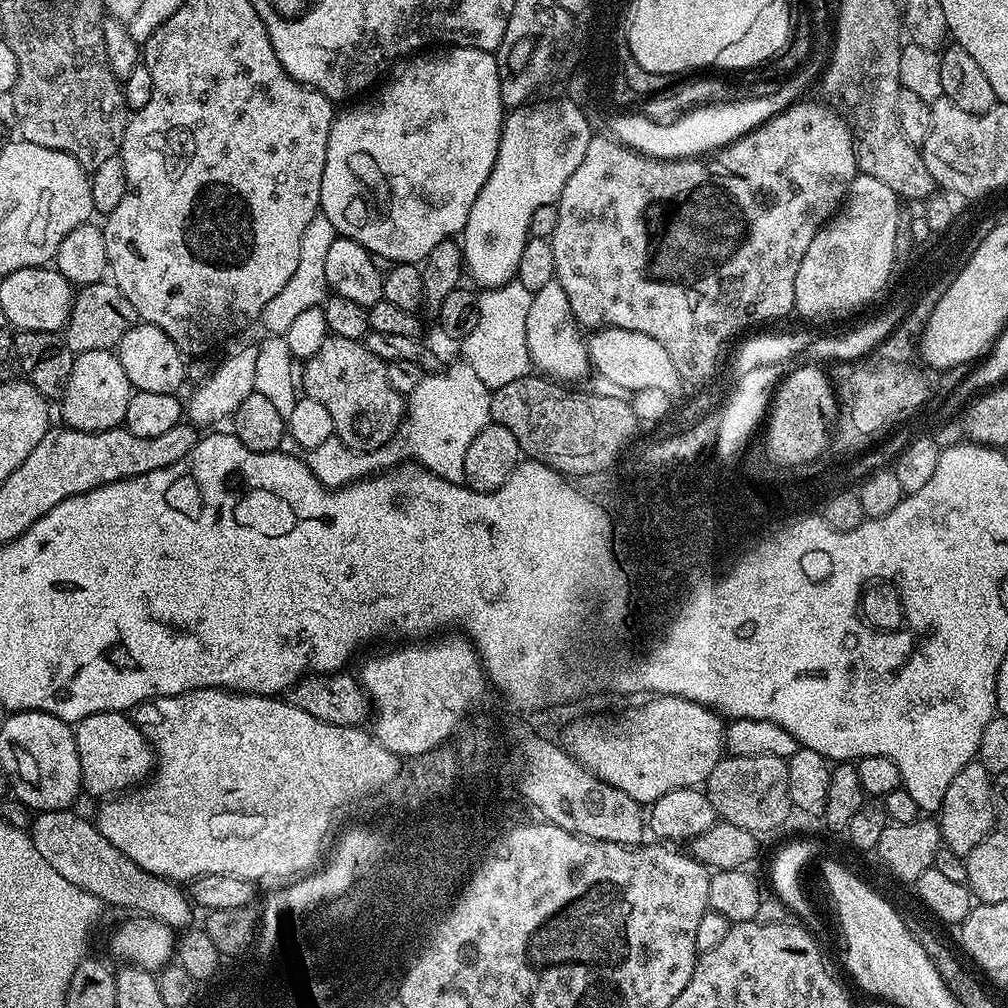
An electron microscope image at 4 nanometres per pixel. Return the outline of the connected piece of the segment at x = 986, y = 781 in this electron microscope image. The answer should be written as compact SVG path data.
M973 762L962 766L958 774L954 774L954 782L946 786L946 798L938 813L940 835L946 848L954 855L967 858L970 850L978 846L996 827L997 797L994 795L994 780L986 770L986 766Z

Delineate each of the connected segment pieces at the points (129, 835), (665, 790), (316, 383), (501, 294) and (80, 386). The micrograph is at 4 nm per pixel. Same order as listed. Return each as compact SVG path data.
M193 688L191 692L183 692L177 696L156 696L153 700L144 700L131 709L130 718L139 726L140 732L146 739L155 744L156 759L154 773L151 775L152 781L127 794L105 799L101 803L104 805L97 810L96 816L94 815L94 823L102 838L106 838L106 842L114 845L144 872L148 872L151 876L163 876L164 879L173 882L191 882L197 880L199 876L210 874L226 874L249 882L257 882L256 880L264 880L267 876L292 878L315 869L321 863L322 853L329 843L328 835L331 834L332 827L343 818L344 811L351 804L356 804L359 800L382 791L391 780L395 781L399 777L402 767L401 758L386 750L386 746L382 746L371 731L363 732L365 729L360 726L338 726L330 722L322 722L314 718L314 714L302 710L297 704L284 698L253 696L222 688Z
M656 696L645 700L648 701L641 708L632 708L622 713L617 724L569 723L572 725L564 732L562 747L586 771L594 773L600 780L622 790L624 794L630 794L630 798L637 800L641 806L650 806L662 798L662 794L670 794L670 790L690 788L690 782L674 784L684 780L684 766L710 764L708 769L714 770L725 751L726 724L713 709L704 707L697 700L687 700L681 696Z
M330 334L303 367L303 393L330 411L335 435L347 447L355 451L377 451L397 435L406 416L405 399L390 386L386 362L372 354L363 341Z
M513 280L502 288L485 289L477 297L478 321L474 330L460 342L463 361L490 390L498 389L529 373L532 363L526 346L526 321L532 292Z
M115 351L81 352L73 359L70 378L64 386L63 423L83 432L105 432L111 428L121 427L133 391L132 384L126 378L126 370L122 370L122 362Z

